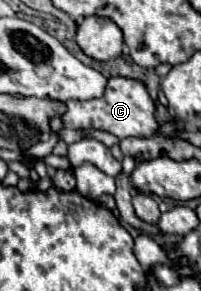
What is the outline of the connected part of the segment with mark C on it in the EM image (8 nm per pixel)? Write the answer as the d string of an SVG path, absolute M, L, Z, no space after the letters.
M112 76L108 78L106 92L102 98L94 100L66 100L66 112L60 116L64 128L72 130L104 130L110 132L120 140L128 137L149 138L156 132L158 122L154 118L156 104L152 102L148 88L144 82L124 76Z

